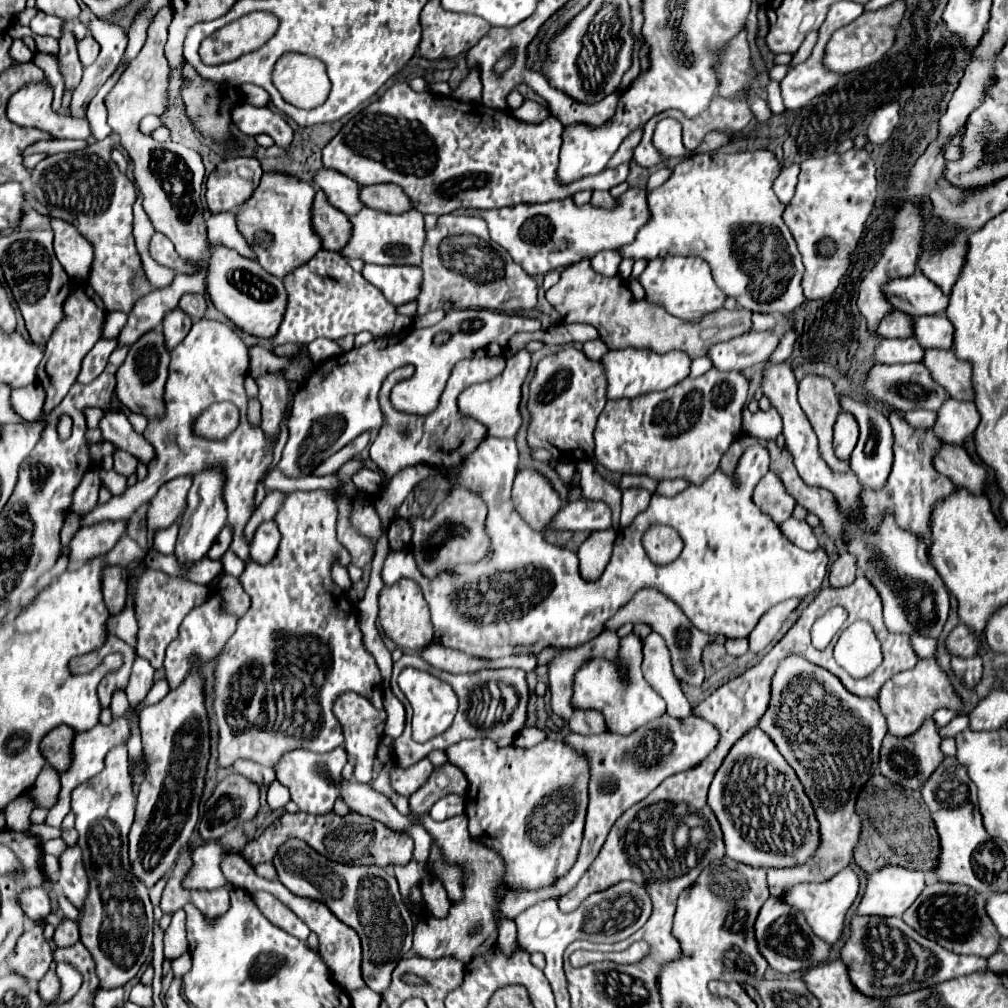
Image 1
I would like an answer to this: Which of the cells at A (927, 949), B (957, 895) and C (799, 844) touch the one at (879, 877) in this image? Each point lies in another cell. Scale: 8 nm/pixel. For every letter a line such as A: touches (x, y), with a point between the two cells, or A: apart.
A: touches (879, 915)
B: touches (914, 900)
C: apart

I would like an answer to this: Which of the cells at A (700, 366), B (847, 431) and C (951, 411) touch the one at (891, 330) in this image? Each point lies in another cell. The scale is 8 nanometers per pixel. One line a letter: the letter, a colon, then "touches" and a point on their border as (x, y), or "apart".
A: apart
B: apart
C: apart

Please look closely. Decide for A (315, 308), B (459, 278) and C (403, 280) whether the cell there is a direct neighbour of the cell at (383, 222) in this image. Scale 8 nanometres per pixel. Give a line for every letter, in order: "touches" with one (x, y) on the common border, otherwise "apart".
A: touches (342, 256)
B: touches (421, 248)
C: touches (392, 264)

